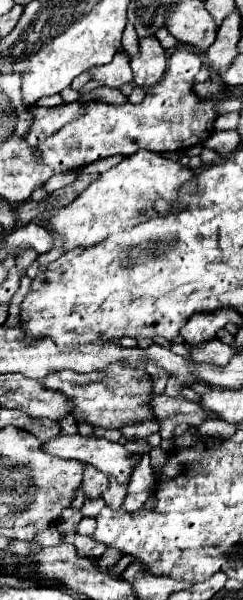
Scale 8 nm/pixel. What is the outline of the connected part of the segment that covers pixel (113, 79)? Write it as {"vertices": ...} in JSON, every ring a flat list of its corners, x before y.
{"vertices":[[115,55,111,63,91,69,89,73,91,73,93,81,99,81,105,87,121,87,123,83,131,83,129,57,125,57,125,55]]}

